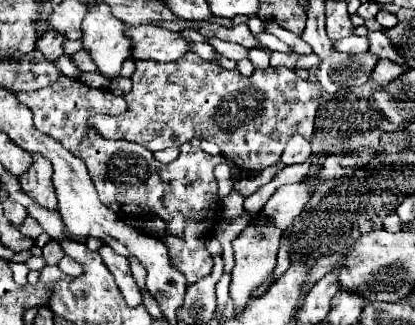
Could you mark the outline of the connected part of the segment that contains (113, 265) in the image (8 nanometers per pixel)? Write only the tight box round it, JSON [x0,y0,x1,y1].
[100,245,142,307]

